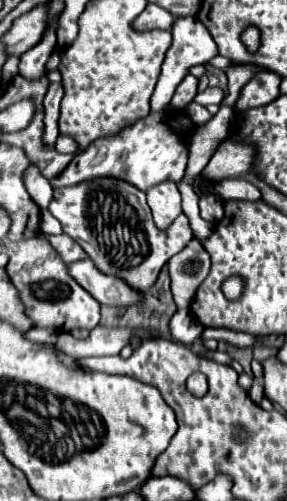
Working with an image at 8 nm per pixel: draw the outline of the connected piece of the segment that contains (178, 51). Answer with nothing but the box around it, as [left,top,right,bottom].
[151,16,217,112]

